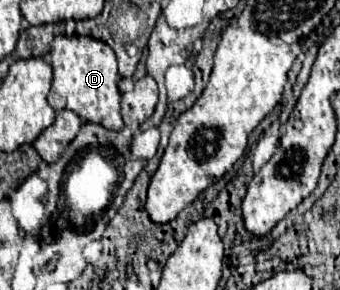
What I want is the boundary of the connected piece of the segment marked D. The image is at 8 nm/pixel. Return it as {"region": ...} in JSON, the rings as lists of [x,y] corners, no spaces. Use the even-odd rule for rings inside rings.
{"region":[[[55,37],[51,43],[51,67],[53,83],[49,93],[49,105],[55,111],[71,109],[87,123],[105,125],[105,129],[119,131],[123,127],[121,119],[121,93],[119,93],[119,71],[117,57],[113,49],[93,37]]]}

